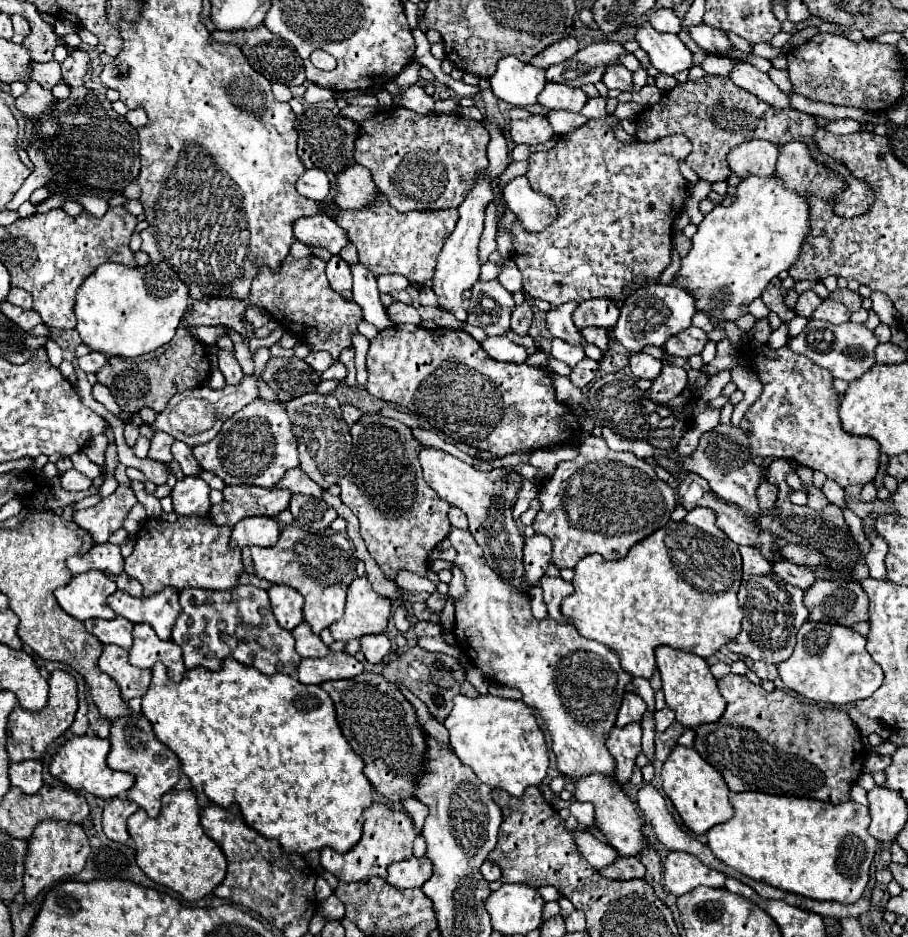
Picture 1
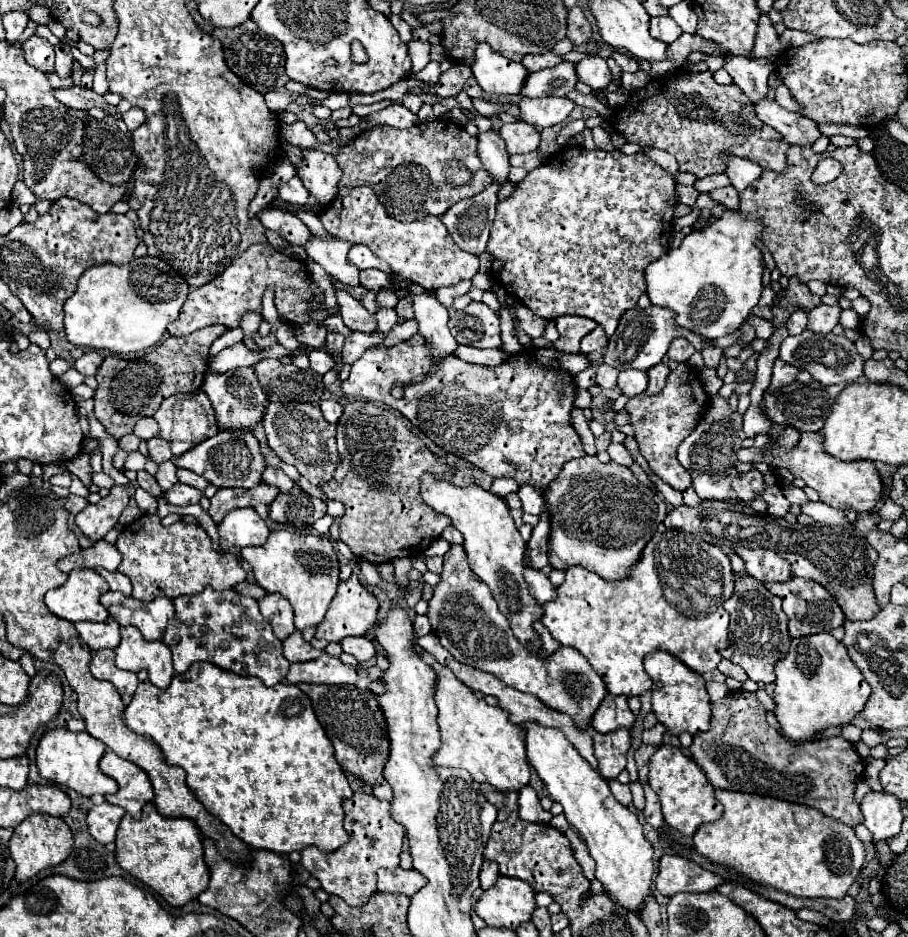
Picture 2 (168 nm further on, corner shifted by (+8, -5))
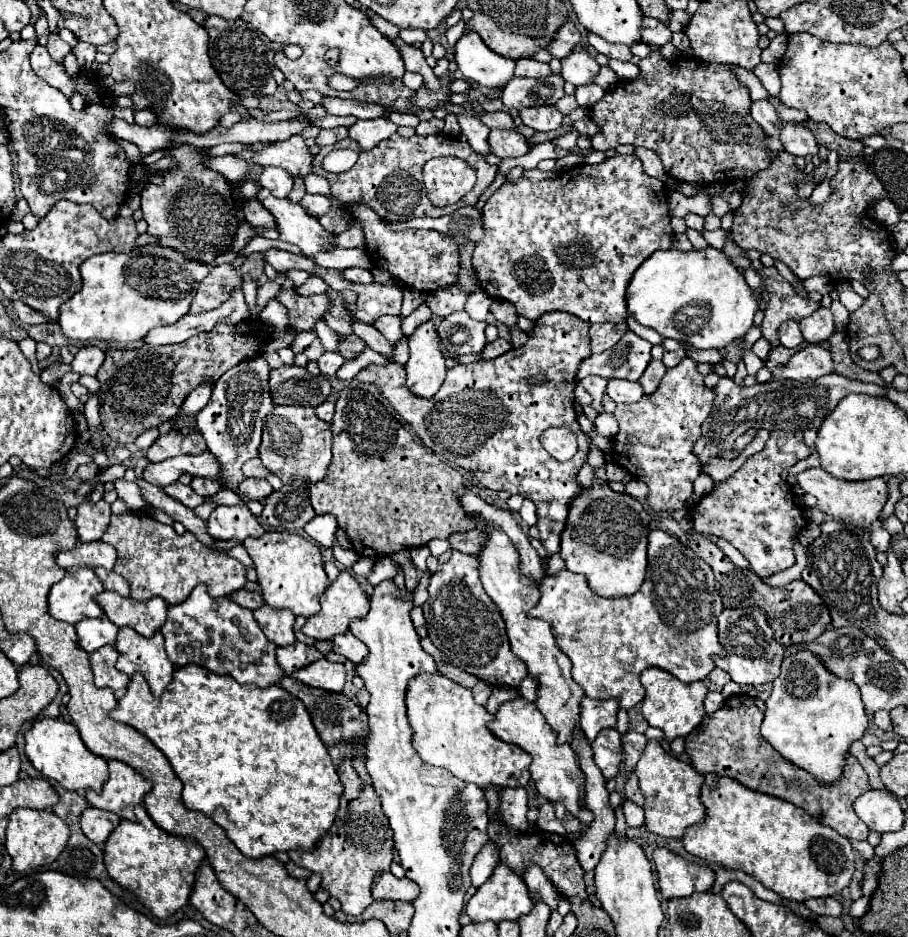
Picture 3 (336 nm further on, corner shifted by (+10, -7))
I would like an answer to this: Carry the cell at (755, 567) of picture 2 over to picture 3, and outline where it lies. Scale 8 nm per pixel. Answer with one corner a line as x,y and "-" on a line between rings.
770,432
770,440
762,452
748,458
732,478
716,486
690,508
694,528
704,534
726,538
740,550
740,554
750,562
750,570
760,578
770,578
776,572
790,568
794,564
792,538
804,528
806,516
780,474
786,466
794,466
808,454
802,432

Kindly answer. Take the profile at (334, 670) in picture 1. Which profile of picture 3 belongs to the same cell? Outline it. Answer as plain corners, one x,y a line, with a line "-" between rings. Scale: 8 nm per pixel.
322,658
296,670
292,678
306,686
314,686
330,692
342,692
346,682
346,668
344,664
332,664
326,658

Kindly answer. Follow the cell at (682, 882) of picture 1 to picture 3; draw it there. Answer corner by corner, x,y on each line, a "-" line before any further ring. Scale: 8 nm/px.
656,848
652,854
658,872
660,894
670,898
684,898
694,892
708,892
714,884
714,870
684,860
668,848

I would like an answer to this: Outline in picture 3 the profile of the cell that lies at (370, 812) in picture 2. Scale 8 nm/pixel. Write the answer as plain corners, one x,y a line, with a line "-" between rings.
344,760
338,768
338,776
344,784
344,792
340,796
338,816
334,820
332,830
318,842
318,848
312,852
292,850
290,858
298,866
320,874
322,888
340,900
342,910
350,916
360,916
366,906
374,902
370,894
370,884
374,876
382,870
390,870
394,858
394,840
388,818
382,812
382,804
372,786
364,784
358,772
352,768
350,760

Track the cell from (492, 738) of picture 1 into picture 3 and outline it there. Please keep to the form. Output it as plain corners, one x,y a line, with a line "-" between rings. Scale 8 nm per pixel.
442,674
418,676
408,686
408,724
412,728
412,746
418,756
430,764
450,770
456,778
480,788
502,786
518,788
530,780
530,754
514,744
496,738
488,724
494,716
474,702
472,692

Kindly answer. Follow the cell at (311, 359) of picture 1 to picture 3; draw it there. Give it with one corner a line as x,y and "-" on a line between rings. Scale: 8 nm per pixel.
324,352
320,358
318,358
318,368
320,368
320,374
322,376
334,376
336,370
344,364
344,358
336,352

